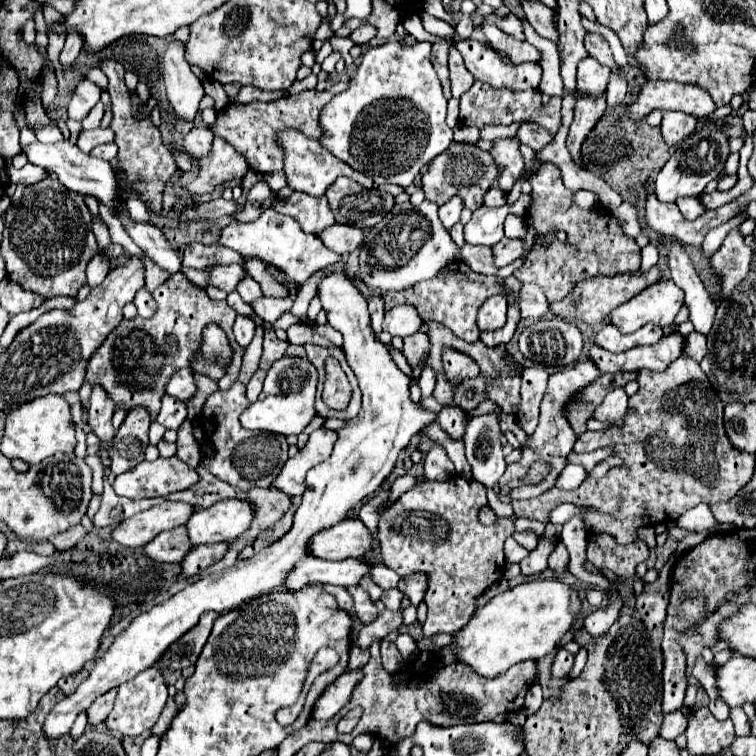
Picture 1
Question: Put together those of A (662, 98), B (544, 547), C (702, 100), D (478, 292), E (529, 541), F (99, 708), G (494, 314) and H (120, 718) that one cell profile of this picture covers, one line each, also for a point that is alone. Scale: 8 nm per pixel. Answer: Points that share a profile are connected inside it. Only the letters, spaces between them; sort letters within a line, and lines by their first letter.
A C
B
D
E
F
G
H

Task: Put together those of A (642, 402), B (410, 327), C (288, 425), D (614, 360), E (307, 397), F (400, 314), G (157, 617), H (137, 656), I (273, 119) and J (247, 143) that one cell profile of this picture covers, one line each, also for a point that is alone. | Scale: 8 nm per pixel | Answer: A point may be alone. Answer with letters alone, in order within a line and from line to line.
A
B F
C E
D
G H
I J

